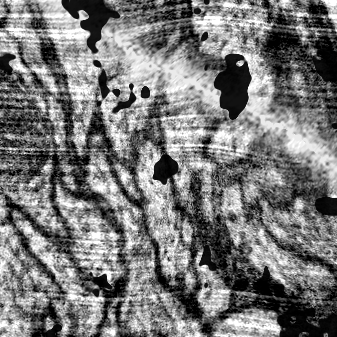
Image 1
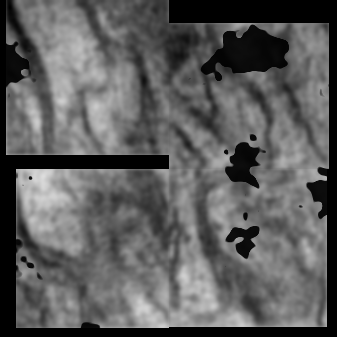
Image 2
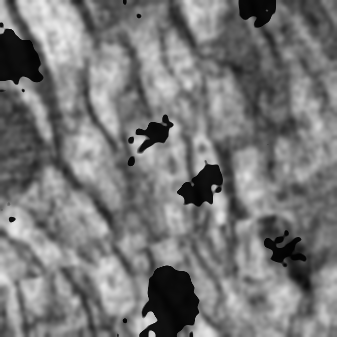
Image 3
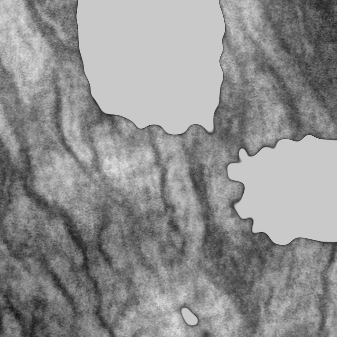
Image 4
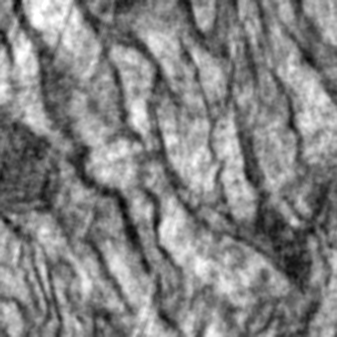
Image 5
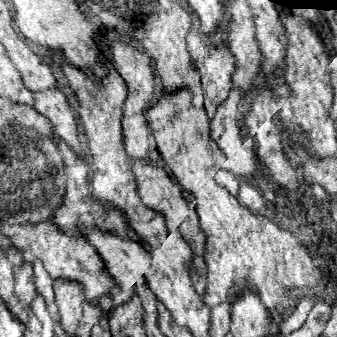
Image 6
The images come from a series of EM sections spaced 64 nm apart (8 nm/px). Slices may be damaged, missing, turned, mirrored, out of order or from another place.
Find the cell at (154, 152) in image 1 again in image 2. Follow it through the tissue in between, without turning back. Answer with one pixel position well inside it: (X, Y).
(321, 76)

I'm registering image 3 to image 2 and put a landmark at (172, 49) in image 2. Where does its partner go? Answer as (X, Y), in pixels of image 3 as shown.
(21, 177)

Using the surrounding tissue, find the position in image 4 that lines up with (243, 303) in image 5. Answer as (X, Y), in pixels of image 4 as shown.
(176, 319)

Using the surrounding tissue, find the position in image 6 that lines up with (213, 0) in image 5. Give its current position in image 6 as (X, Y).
(228, 14)

